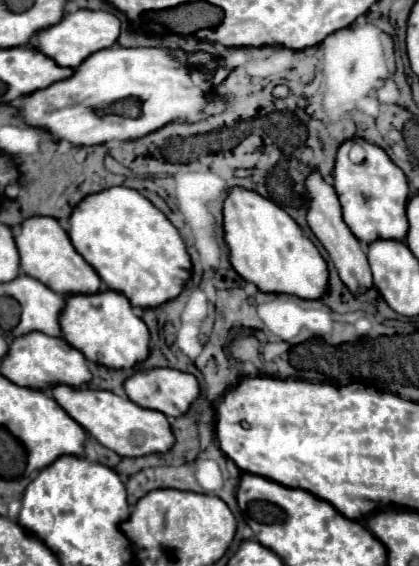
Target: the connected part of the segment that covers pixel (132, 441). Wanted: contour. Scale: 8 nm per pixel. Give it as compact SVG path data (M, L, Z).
M56 385L52 389L52 397L92 437L96 437L102 445L106 445L108 449L116 451L122 457L144 457L150 453L166 453L174 445L174 433L168 423L168 417L160 411L138 407L128 397L120 397L112 391L92 391L88 387L74 389L68 385Z

